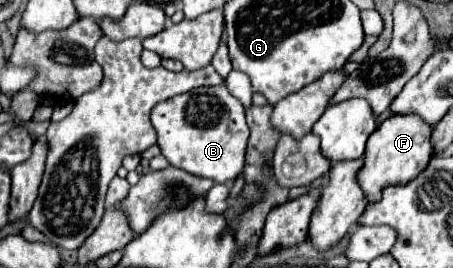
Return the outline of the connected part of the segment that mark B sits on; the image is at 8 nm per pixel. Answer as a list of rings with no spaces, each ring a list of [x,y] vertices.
[[[225,82],[159,102],[151,110],[151,124],[157,132],[157,146],[171,166],[217,184],[233,184],[243,172],[249,126],[245,124],[243,104],[229,94]]]

